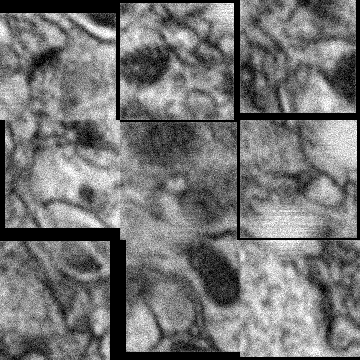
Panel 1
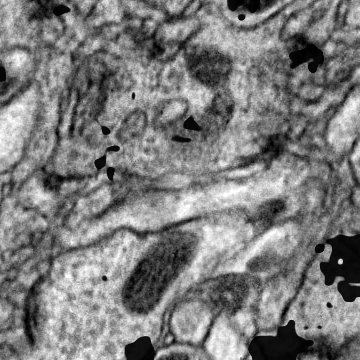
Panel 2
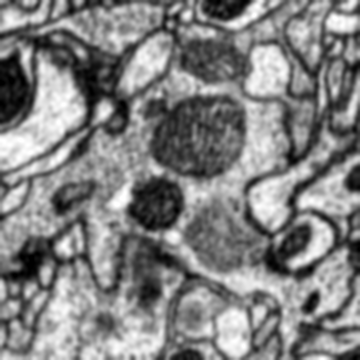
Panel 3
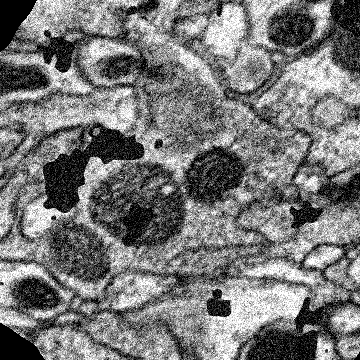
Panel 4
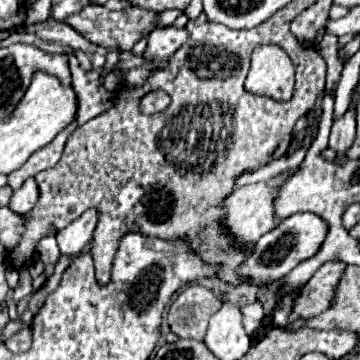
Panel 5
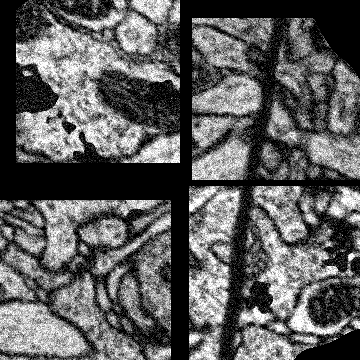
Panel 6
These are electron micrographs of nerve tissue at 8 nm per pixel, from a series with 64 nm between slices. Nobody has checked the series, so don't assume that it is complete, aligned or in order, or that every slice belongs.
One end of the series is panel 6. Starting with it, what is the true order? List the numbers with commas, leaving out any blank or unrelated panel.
6, 2, 1, 5, 3, 4

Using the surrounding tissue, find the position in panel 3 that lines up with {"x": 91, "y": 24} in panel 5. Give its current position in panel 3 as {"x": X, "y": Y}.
{"x": 91, "y": 22}

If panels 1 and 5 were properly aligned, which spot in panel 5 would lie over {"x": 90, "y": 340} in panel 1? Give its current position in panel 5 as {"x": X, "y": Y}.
{"x": 258, "y": 339}

